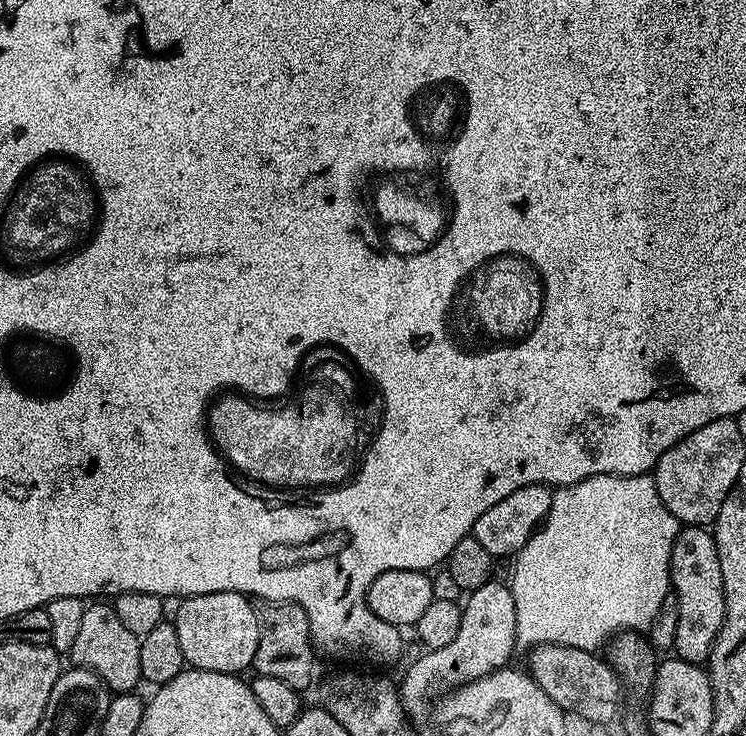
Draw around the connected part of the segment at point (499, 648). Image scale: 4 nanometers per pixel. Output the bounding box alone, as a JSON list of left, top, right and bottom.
[398,582,518,718]

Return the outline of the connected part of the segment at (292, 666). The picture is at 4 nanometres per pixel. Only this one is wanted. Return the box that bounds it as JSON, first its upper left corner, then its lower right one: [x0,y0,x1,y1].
[252,602,312,690]

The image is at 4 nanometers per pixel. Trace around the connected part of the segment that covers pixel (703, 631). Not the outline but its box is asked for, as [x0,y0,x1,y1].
[670,527,726,665]

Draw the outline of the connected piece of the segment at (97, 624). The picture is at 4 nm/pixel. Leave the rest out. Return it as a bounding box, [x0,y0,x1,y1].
[70,602,142,693]

